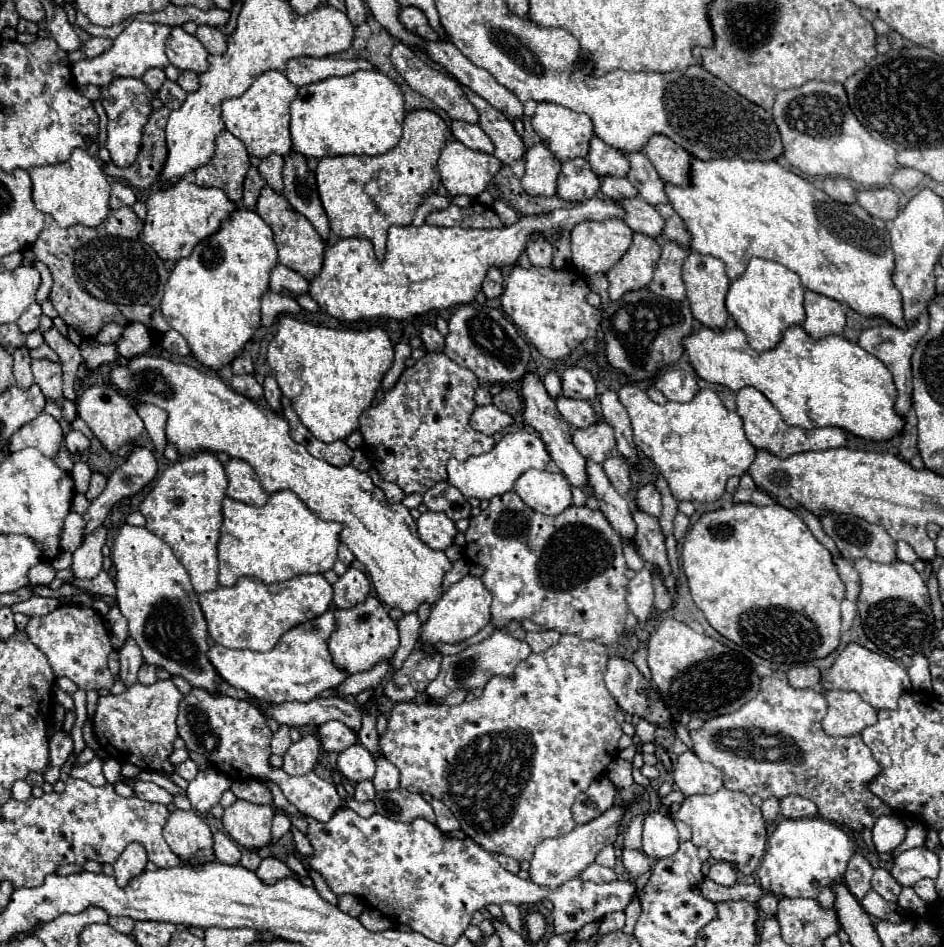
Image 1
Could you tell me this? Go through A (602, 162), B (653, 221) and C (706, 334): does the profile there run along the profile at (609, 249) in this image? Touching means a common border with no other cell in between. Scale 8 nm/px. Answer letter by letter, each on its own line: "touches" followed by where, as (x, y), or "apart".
A: apart
B: touches (627, 225)
C: apart

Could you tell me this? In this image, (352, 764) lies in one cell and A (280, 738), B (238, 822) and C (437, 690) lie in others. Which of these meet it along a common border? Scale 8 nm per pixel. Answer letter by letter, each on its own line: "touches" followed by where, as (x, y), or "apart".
A: apart
B: apart
C: apart

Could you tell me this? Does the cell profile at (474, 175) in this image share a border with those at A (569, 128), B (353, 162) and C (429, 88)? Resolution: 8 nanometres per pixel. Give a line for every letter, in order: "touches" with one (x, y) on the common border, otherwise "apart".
A: apart
B: touches (437, 160)
C: apart

